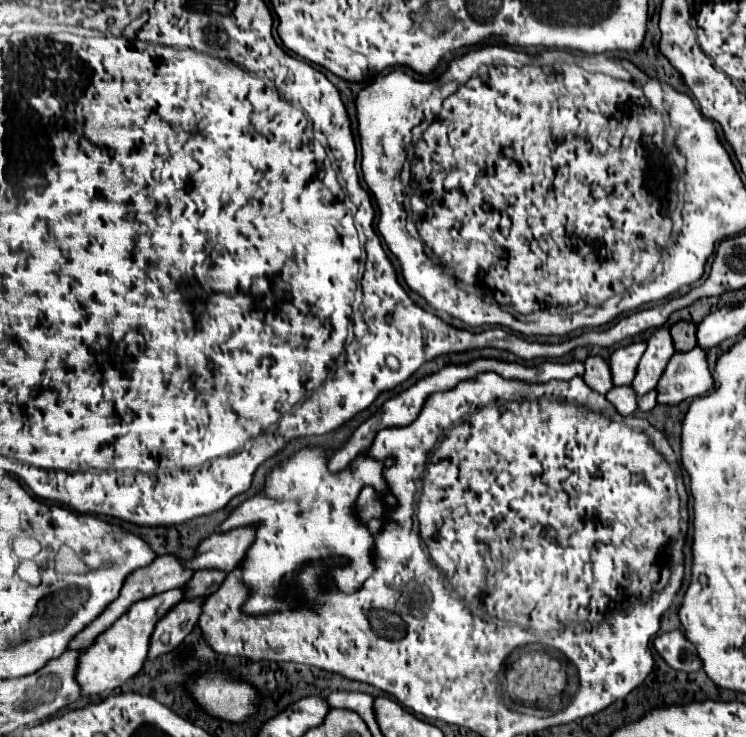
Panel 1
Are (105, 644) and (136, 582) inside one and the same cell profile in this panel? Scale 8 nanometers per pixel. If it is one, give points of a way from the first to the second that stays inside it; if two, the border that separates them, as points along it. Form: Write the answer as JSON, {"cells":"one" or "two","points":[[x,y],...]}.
{"cells":"two","points":[[84,649],[84,647],[92,646],[96,637],[99,637],[105,630],[108,630],[139,600],[162,595],[163,592],[176,588]]}

